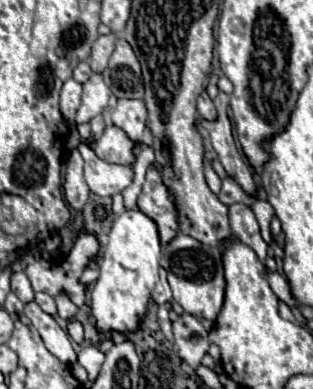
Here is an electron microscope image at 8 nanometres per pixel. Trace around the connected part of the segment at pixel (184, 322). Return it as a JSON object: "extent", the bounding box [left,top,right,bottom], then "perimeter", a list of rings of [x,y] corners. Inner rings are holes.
{"extent":[172,313,210,369],"perimeter":[[[182,313],[172,323],[172,327],[174,327],[174,345],[178,349],[180,359],[196,369],[210,347],[208,331],[194,315],[188,313]]]}

